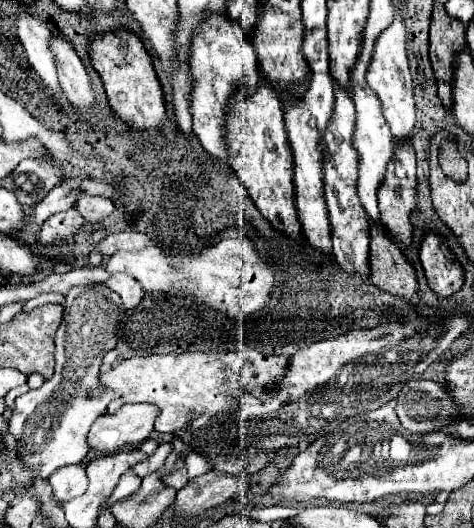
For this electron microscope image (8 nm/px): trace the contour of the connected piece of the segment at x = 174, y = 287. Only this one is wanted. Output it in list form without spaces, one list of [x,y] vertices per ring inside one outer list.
[[[245,237],[223,239],[213,247],[203,249],[197,255],[167,257],[159,247],[145,247],[139,251],[117,251],[105,263],[105,271],[127,273],[135,277],[145,291],[165,291],[165,293],[183,293],[195,297],[201,303],[209,303],[223,315],[229,317],[249,317],[257,309],[263,309],[269,301],[273,273],[261,261],[253,243]]]

